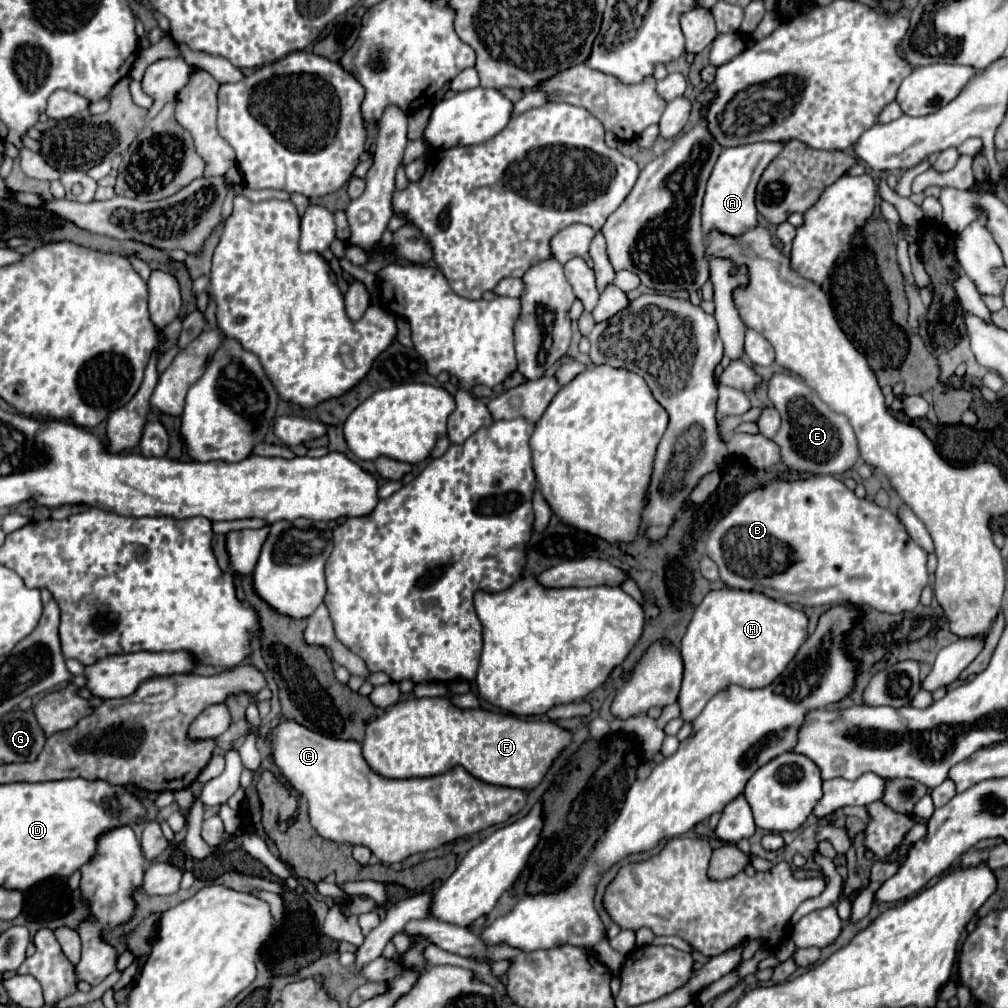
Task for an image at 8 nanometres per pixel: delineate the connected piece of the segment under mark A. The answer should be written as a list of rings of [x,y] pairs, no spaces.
[[[754,142],[736,148],[724,148],[710,174],[704,206],[702,206],[702,228],[704,232],[718,228],[726,234],[742,234],[748,226],[756,226],[758,212],[754,206],[754,190],[764,168],[782,152],[784,142]]]

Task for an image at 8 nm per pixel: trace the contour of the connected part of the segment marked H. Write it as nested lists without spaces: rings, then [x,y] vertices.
[[[720,588],[710,590],[688,624],[680,644],[684,680],[678,696],[684,722],[692,722],[708,700],[730,684],[742,688],[768,686],[796,656],[808,634],[808,616],[762,592]]]

